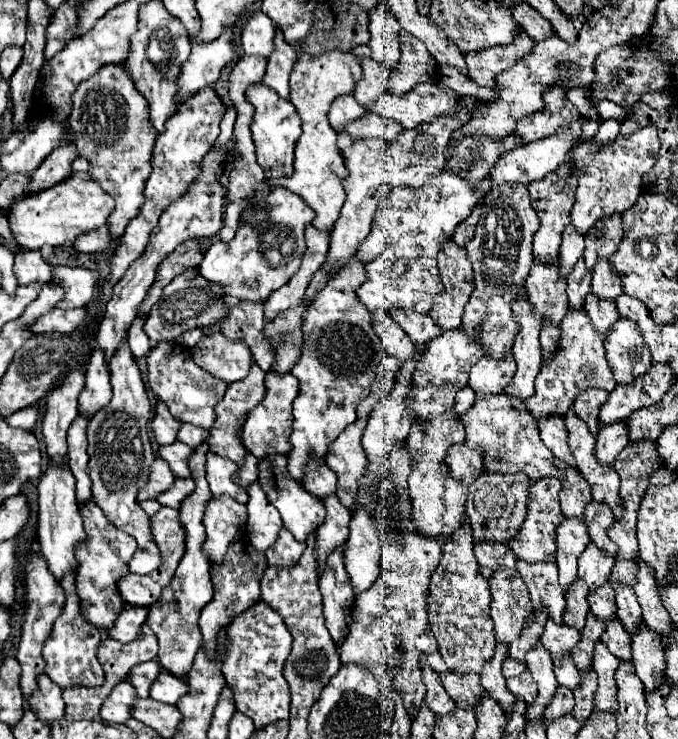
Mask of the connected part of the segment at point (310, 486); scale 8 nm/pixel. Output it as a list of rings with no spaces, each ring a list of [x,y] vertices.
[[[325,465],[325,469],[317,469],[317,473],[305,473],[303,487],[313,497],[325,499],[329,495],[335,495],[335,491],[337,491],[337,477],[333,477],[333,471]]]

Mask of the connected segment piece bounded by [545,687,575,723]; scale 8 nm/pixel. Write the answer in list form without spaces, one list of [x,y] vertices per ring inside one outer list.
[[[557,689],[553,701],[549,703],[549,713],[545,713],[545,723],[549,721],[555,721],[563,715],[569,715],[573,711],[573,705],[575,705],[575,697],[569,689]]]

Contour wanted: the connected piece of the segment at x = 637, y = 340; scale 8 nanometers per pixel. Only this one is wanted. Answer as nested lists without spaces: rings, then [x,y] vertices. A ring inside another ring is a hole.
[[[617,321],[605,341],[607,363],[619,385],[631,385],[653,365],[649,349],[641,341],[641,333],[631,321]]]

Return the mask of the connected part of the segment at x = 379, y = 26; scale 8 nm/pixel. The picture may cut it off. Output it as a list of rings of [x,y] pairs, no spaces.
[[[377,5],[375,13],[369,15],[369,32],[371,39],[369,47],[371,57],[375,57],[385,71],[393,71],[397,61],[399,61],[399,35],[401,25],[397,19],[391,17],[389,9],[385,5]]]

